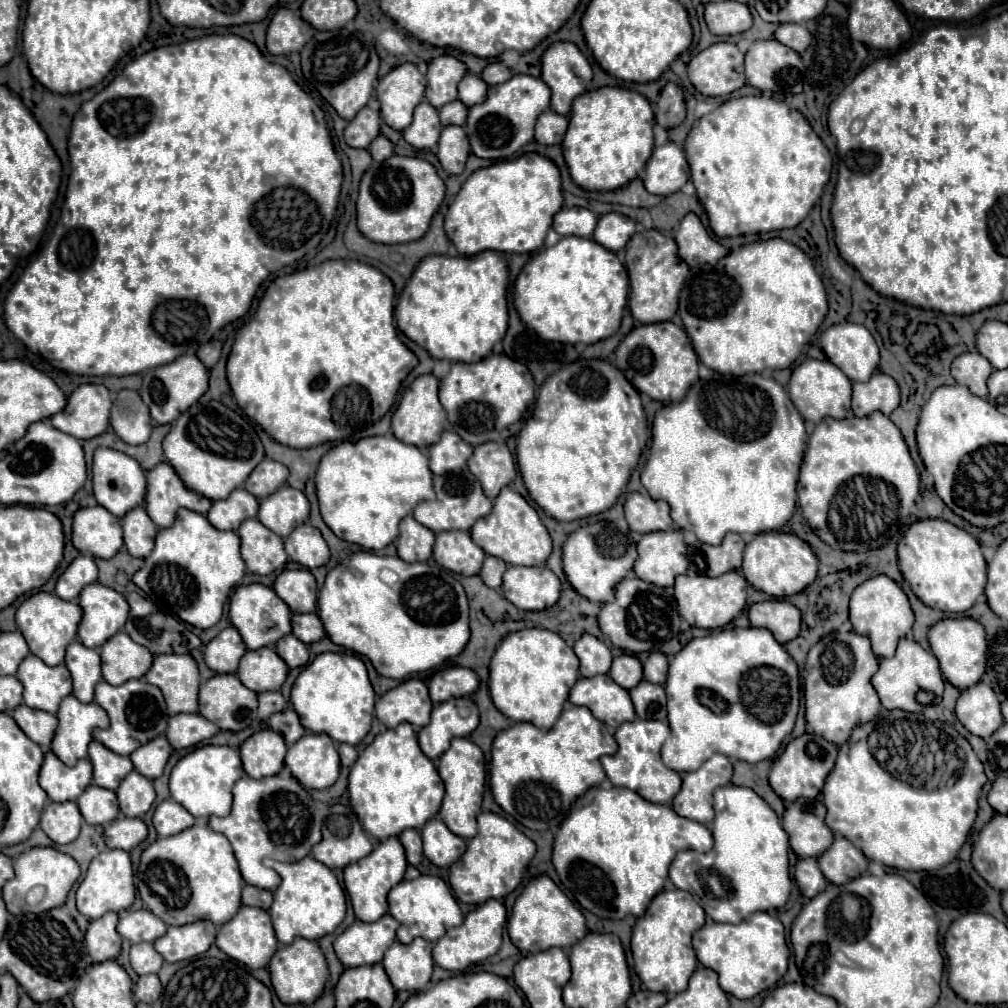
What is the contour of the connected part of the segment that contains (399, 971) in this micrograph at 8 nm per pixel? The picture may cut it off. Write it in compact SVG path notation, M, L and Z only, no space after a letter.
M415 939L409 945L395 941L383 959L383 967L397 991L421 991L429 985L433 973L433 943Z

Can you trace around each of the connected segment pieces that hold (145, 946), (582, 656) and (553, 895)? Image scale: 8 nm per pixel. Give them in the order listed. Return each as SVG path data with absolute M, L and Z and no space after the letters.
M137 943L131 947L129 953L131 967L135 969L137 975L147 975L147 973L159 973L163 965L163 957L155 951L151 943Z
M583 635L575 643L573 651L581 661L579 671L581 671L583 677L595 677L595 675L607 673L611 669L613 655L611 655L609 647L593 635Z
M539 875L517 897L511 919L507 923L507 931L513 945L517 945L521 951L539 953L549 947L573 947L575 943L579 943L579 939L587 935L587 925L583 913L573 905L573 901L567 895L563 895L555 881L547 875Z

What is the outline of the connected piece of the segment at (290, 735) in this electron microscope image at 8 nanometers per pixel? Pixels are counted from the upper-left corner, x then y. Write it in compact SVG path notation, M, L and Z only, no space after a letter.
M285 709L285 711L281 711L281 713L271 715L271 717L269 717L269 727L271 727L273 731L281 733L287 745L295 743L295 741L305 733L305 729L303 729L303 725L301 725L301 721L299 721L299 715L297 715L293 709Z

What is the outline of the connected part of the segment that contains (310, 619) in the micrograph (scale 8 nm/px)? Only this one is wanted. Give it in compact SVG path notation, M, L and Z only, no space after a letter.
M295 613L291 621L293 621L293 633L307 645L325 637L325 627L317 613Z

